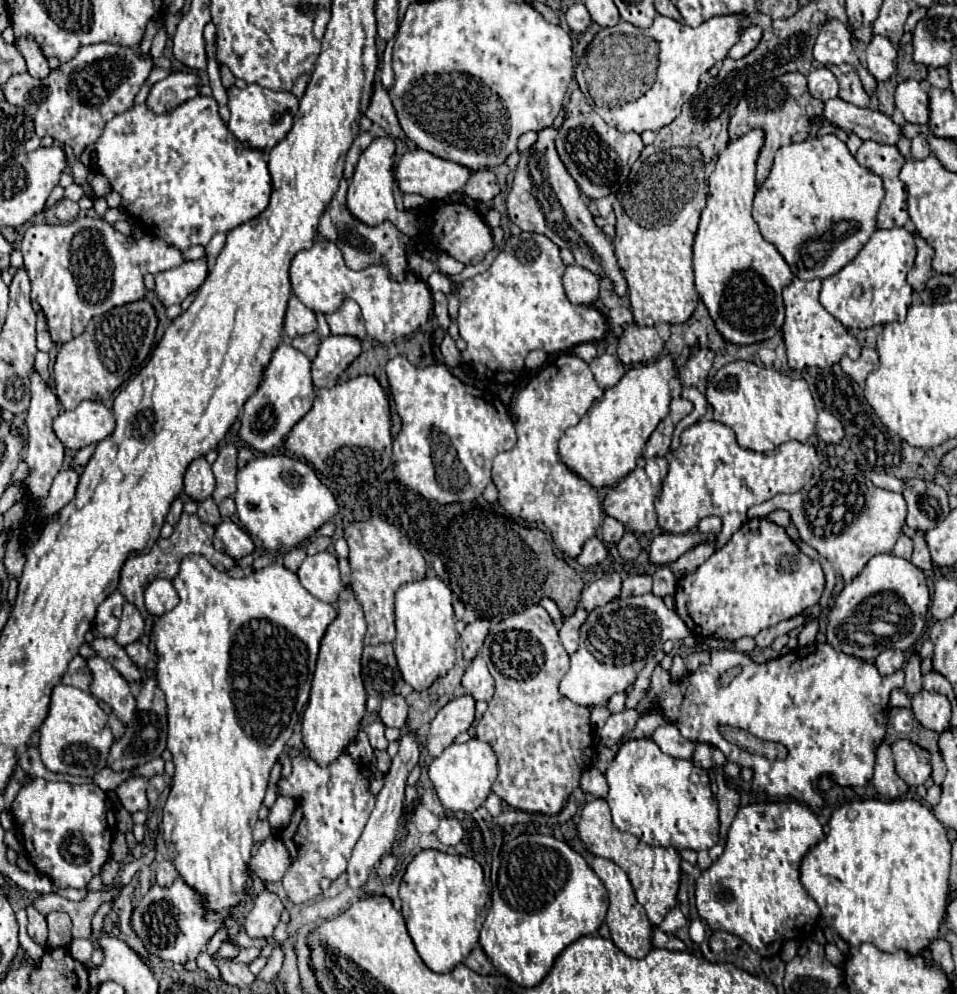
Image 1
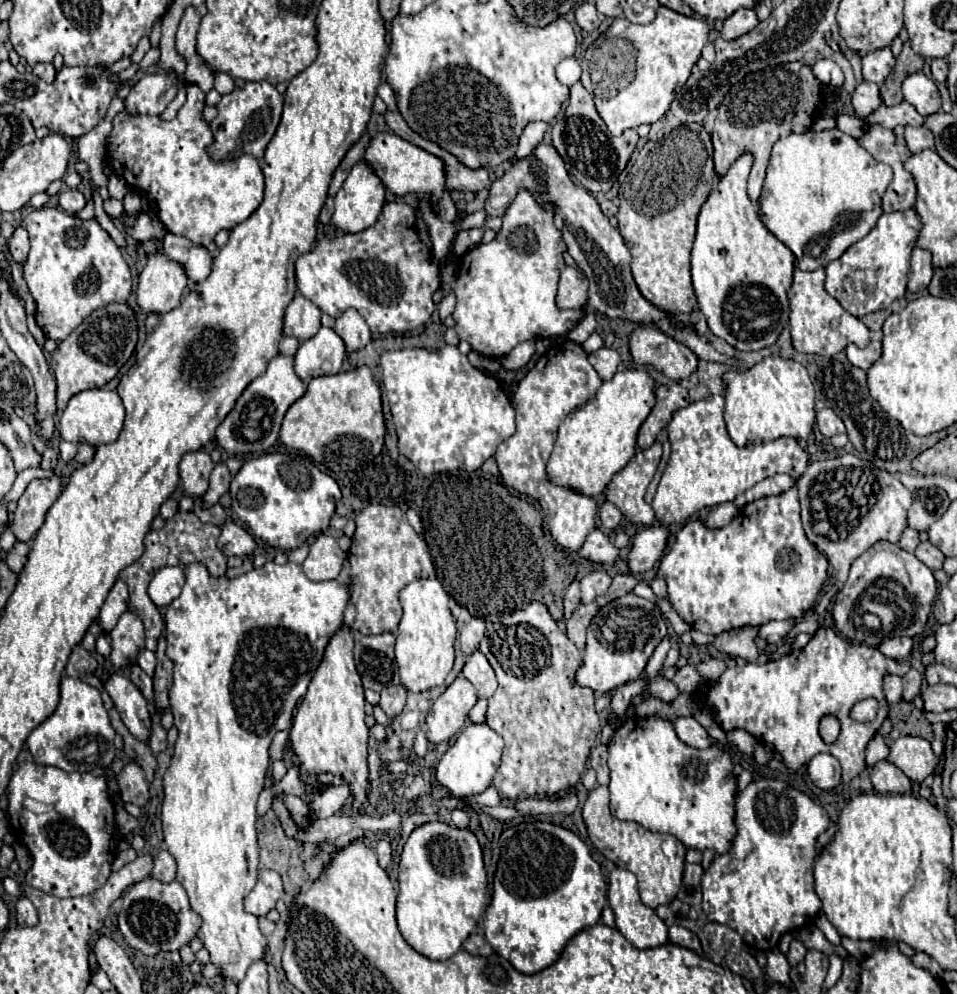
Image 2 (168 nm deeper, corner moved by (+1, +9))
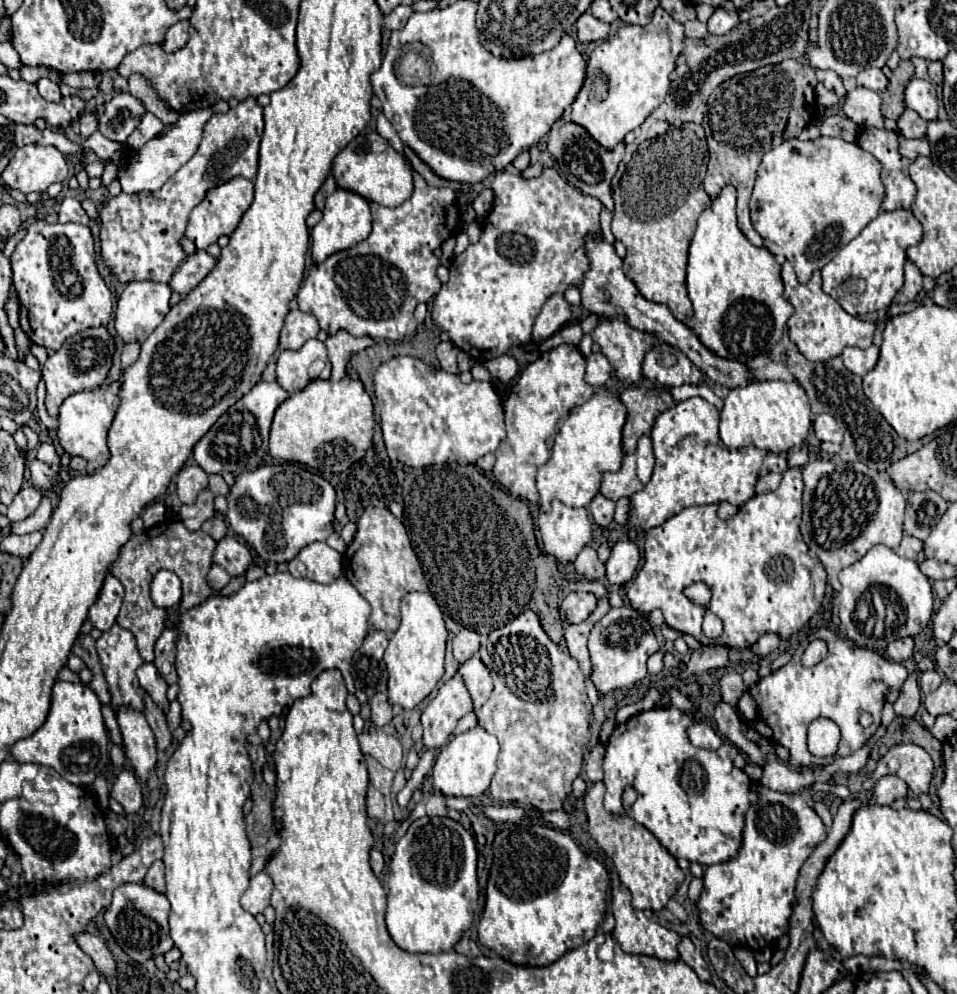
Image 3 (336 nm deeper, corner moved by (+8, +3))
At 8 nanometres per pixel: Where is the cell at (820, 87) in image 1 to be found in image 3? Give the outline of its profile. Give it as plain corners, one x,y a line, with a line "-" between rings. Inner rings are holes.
816,70
816,76
818,76
818,82
822,82
828,90
832,90
838,98
846,96
842,80
840,80
840,76
836,72
832,72
832,70

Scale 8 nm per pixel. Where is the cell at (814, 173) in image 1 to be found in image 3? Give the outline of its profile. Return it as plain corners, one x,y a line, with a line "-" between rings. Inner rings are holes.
820,136
816,140
784,140
778,148
764,154
758,166
758,178
750,200
750,218
754,230
764,238
764,246
794,264
800,284
806,284
814,270
822,270
860,230
880,214
884,184
880,180
880,162
864,152
856,142

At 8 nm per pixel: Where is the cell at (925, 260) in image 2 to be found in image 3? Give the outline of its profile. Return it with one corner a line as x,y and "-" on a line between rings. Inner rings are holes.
906,262
904,264
904,284
894,298
894,303
905,304
913,301
918,292
922,290
922,272
918,270
918,266
914,262

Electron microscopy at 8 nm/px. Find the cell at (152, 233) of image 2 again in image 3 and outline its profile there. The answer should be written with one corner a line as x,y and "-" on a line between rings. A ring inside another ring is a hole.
64,198
60,202
60,210
58,210
58,222
66,224
66,222
78,222
78,224
88,224
90,218
86,216
84,208
80,206
80,202
76,198

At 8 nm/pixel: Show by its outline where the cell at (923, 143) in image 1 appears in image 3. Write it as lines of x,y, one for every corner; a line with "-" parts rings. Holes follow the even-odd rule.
900,136
900,154
906,156
908,160
916,160
918,156
930,156
930,148
928,148
928,140
920,138
920,140
908,140

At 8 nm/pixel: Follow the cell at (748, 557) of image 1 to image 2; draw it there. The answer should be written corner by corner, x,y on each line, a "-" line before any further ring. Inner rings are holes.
793,486
789,492
767,496
743,506
723,528
707,530
701,526
701,520
689,522
677,532
675,544
663,556
657,574
665,578
673,608
691,628
705,634
721,634
747,624
763,626
771,620
799,620
815,604
815,598
827,580
827,560
815,550
803,532
797,490

